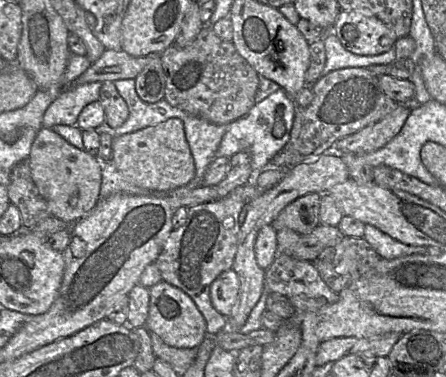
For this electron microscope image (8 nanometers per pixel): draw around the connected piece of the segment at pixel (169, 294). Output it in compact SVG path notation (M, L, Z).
M161 281L149 288L149 313L145 327L175 348L197 349L207 337L206 322L194 301L181 289Z

